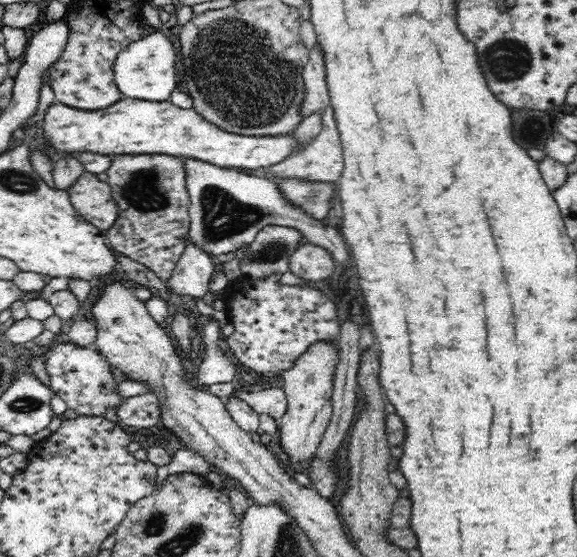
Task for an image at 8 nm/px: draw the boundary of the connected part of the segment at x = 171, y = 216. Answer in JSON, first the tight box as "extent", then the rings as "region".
{"extent":[101,154,190,281],"region":[[[167,154],[113,155],[112,165],[107,169],[106,183],[111,186],[112,195],[118,205],[118,216],[113,226],[101,231],[113,251],[138,261],[156,273],[162,281],[171,277],[183,250],[184,237],[190,229],[190,197],[186,184],[184,161]]]}

